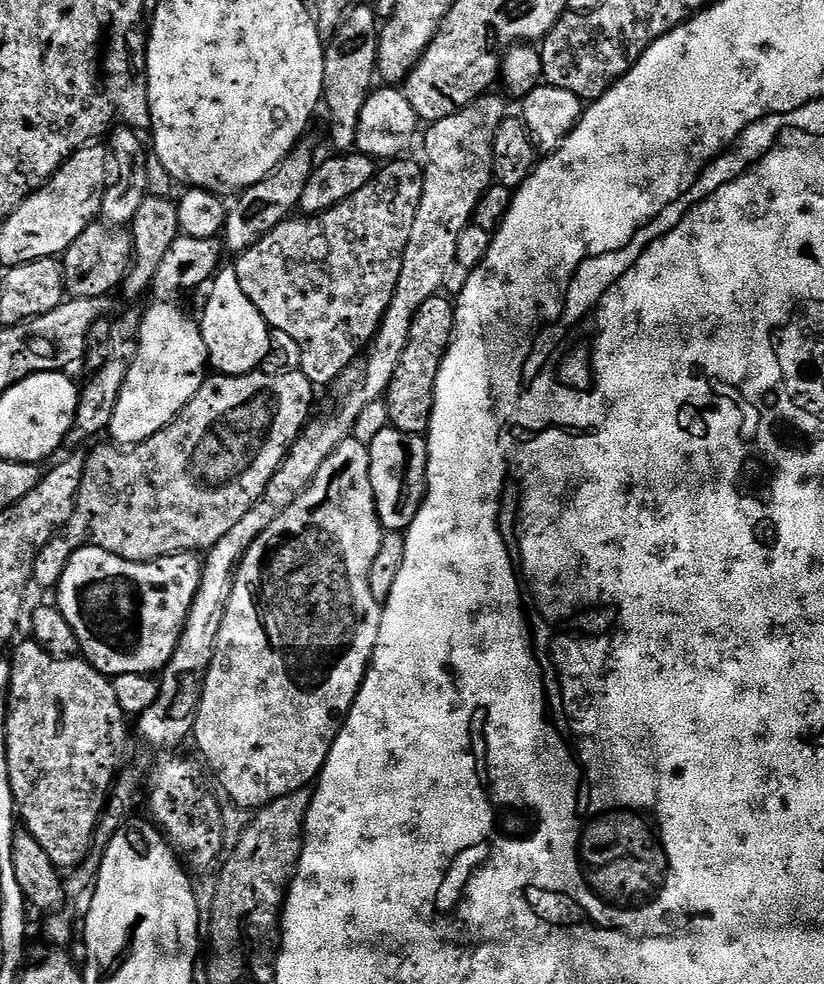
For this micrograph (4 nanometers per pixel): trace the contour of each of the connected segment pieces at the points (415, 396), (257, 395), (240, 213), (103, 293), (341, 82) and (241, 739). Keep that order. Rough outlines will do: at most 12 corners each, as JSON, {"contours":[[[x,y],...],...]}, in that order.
{"contours":[[[444,294],[414,314],[386,393],[388,423],[427,433],[456,310]],[[304,372],[209,375],[89,451],[32,578],[213,548],[313,415]],[[297,144],[235,197],[227,251],[253,248],[299,209],[314,167]],[[94,222],[64,251],[64,291],[98,300],[134,259],[127,227]],[[364,2],[324,49],[322,104],[337,153],[356,148],[380,29]],[[341,441],[236,570],[194,741],[247,810],[319,777],[386,539]]]}

